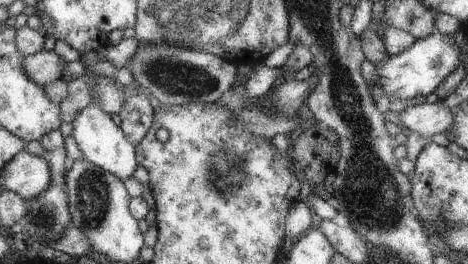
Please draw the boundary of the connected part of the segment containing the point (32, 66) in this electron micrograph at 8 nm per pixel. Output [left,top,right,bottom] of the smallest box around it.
[24,51,66,87]

